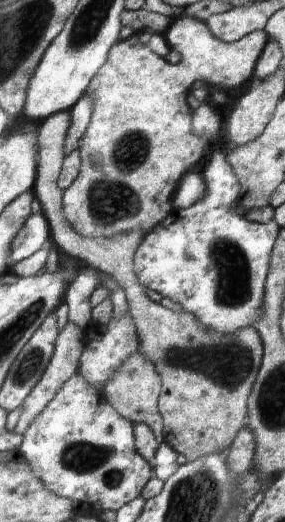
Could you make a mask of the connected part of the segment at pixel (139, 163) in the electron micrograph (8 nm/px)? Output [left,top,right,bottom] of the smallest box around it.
[61,33,210,239]

